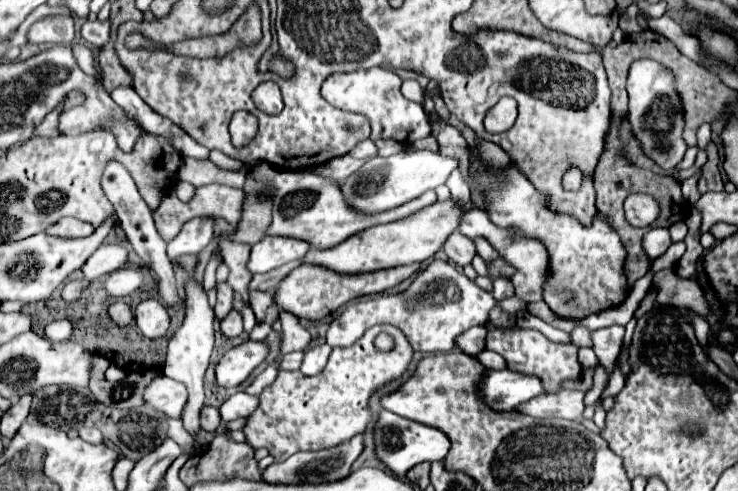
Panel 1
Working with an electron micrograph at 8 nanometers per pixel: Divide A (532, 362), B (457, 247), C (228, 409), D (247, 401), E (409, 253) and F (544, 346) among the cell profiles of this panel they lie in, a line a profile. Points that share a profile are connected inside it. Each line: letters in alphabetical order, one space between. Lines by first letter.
A F
B
C D
E

